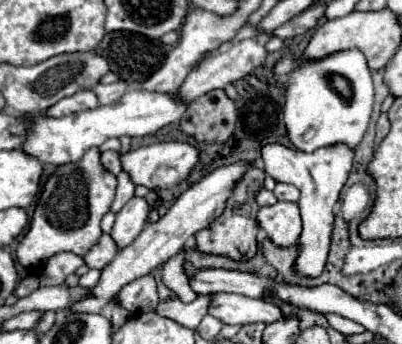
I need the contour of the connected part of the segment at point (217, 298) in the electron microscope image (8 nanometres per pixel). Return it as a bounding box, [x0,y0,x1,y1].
[210,294,282,324]

